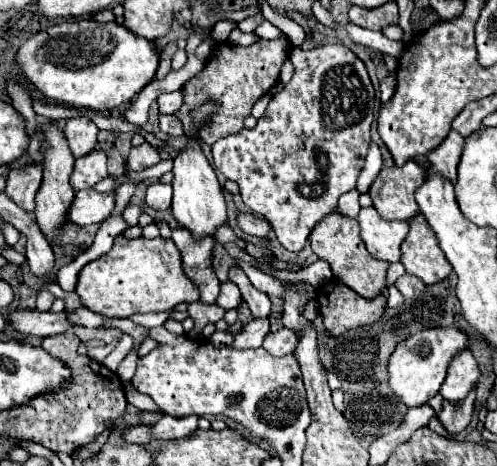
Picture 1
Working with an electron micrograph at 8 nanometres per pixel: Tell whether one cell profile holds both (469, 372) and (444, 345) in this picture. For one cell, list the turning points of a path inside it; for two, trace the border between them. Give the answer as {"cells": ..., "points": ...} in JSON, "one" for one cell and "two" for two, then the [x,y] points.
{"cells":"two","points":[[439,393],[440,388],[444,383],[449,363],[457,356],[457,353],[460,353],[464,350],[470,350]]}

